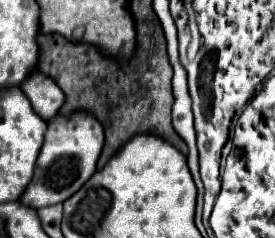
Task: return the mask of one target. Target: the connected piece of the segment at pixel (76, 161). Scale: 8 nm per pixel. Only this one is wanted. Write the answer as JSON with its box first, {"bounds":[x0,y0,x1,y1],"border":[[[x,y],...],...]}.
{"bounds":[20,112,104,210],"border":[[[78,112],[70,118],[56,116],[54,120],[50,120],[44,146],[36,162],[34,178],[28,184],[26,192],[22,194],[20,202],[38,210],[68,200],[96,172],[96,162],[102,152],[102,146],[104,146],[104,130],[92,114]]]}

